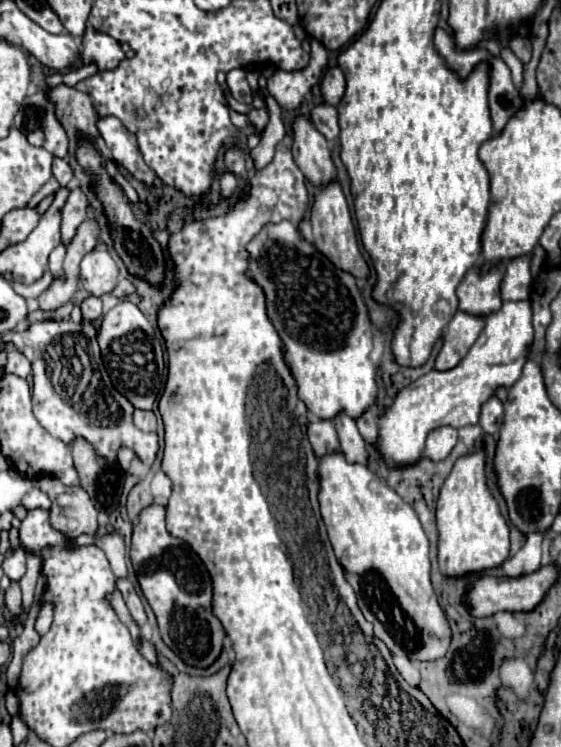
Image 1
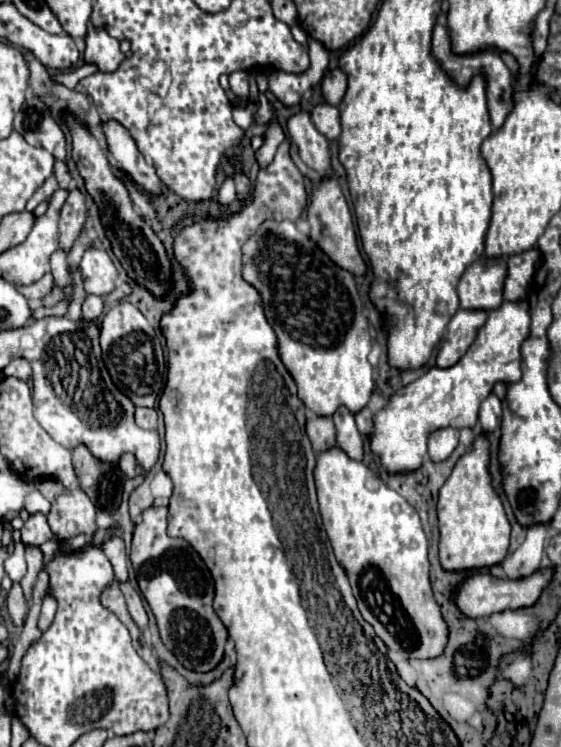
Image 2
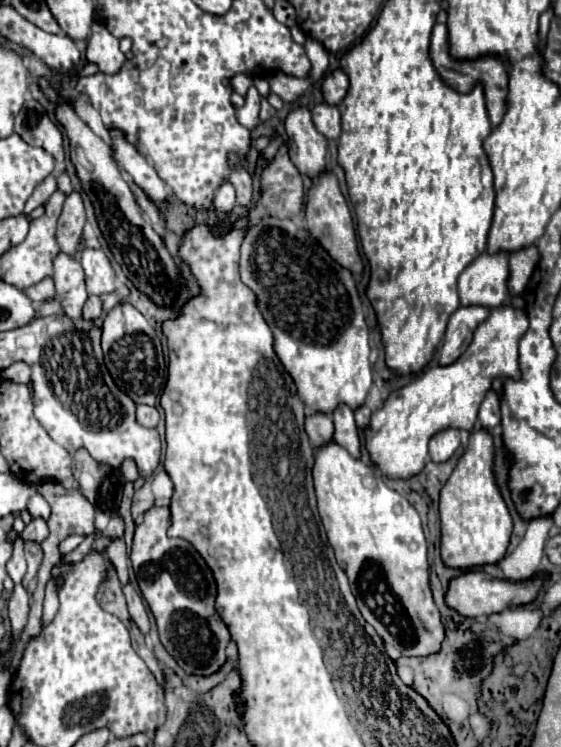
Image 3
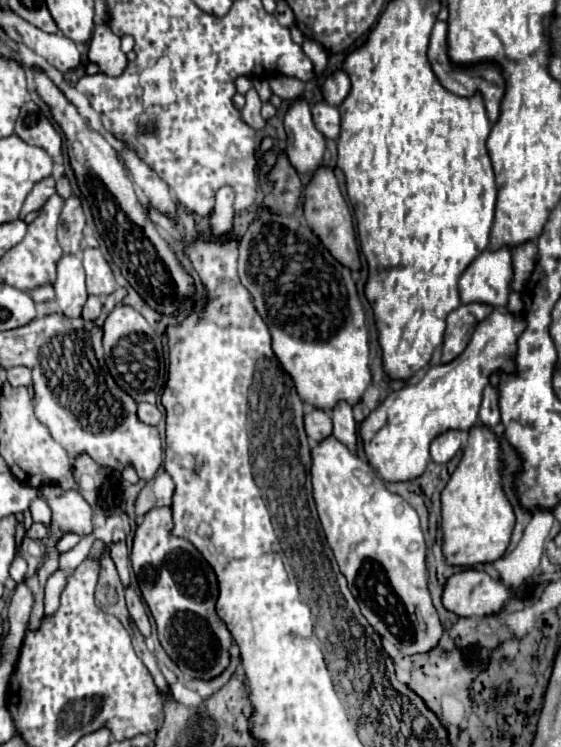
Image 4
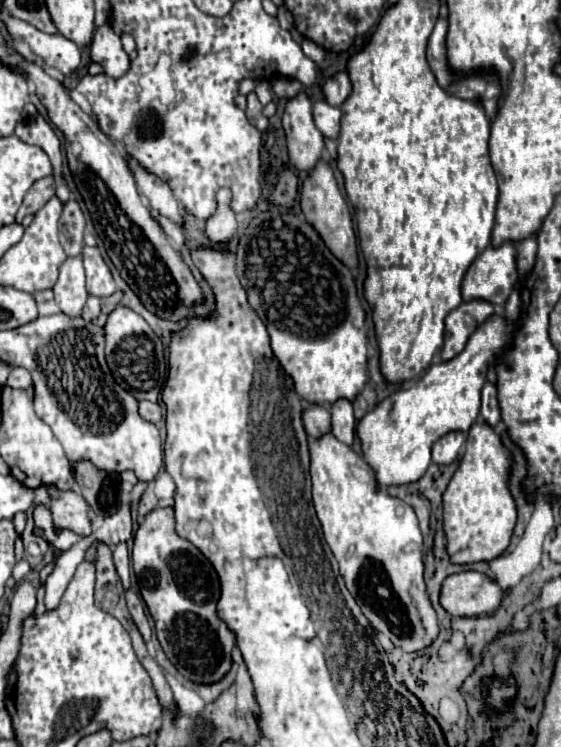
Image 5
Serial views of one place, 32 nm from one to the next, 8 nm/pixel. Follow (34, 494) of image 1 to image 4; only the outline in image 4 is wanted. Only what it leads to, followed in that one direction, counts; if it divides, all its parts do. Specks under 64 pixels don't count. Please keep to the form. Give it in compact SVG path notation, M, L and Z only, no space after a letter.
M36 496L36 498L30 502L30 514L32 514L34 522L42 522L42 524L50 526L50 508L48 508L48 504L44 502L44 498Z

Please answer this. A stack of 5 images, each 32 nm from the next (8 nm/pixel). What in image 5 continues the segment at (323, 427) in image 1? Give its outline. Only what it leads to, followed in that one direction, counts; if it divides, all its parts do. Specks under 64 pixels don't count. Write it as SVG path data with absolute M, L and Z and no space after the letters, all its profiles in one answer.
M310 406L304 416L304 428L306 428L306 434L310 436L310 440L316 440L324 434L330 432L330 410L326 406Z

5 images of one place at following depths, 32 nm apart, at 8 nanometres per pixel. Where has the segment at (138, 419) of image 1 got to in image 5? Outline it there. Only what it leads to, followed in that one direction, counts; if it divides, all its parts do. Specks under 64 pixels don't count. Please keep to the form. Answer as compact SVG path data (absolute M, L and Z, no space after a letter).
M142 400L138 412L140 412L140 416L142 416L146 422L152 422L152 424L158 424L160 418L162 418L162 410L160 410L160 406L158 406L156 402L146 402L146 400Z

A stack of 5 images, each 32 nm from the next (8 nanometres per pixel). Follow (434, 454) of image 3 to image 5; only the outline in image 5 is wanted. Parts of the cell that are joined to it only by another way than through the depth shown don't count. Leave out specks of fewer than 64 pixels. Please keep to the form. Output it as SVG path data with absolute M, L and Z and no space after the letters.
M448 432L444 438L436 440L432 446L432 460L436 464L450 464L458 458L458 452L464 444L464 434L462 432Z

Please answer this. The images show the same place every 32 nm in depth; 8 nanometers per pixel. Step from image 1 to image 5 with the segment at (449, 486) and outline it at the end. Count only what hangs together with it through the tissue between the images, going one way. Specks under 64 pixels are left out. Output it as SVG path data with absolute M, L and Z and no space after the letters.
M476 422L468 432L460 466L442 494L446 552L452 564L490 562L508 548L516 524L516 506L506 484L510 464L500 436L486 422Z

